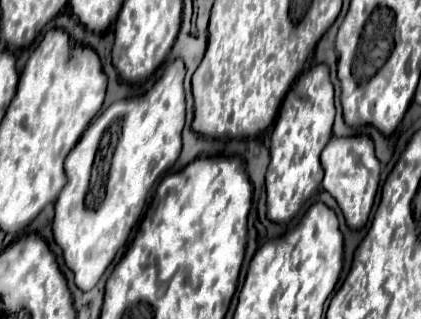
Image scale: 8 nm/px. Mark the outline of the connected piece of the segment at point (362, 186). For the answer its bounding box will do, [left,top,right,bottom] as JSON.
[321,134,381,230]

